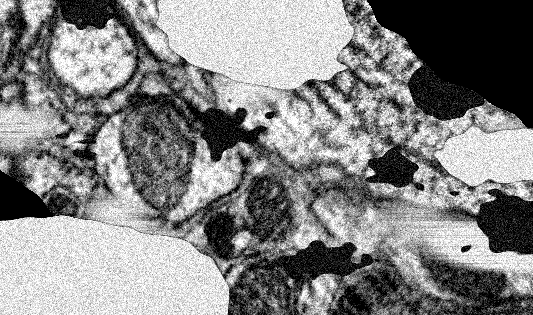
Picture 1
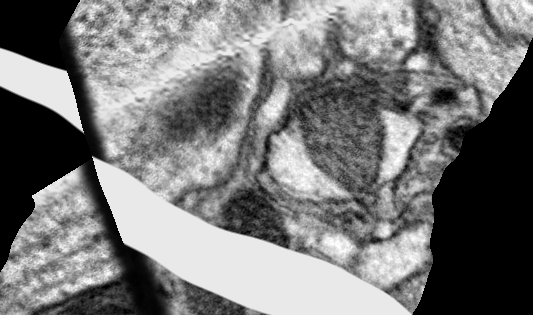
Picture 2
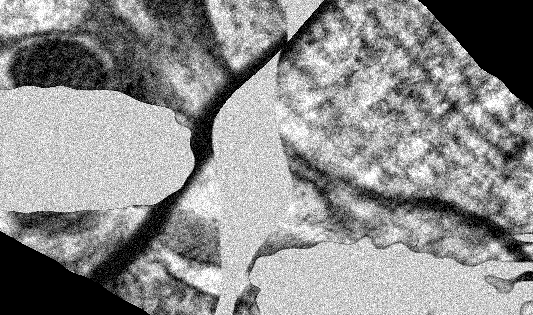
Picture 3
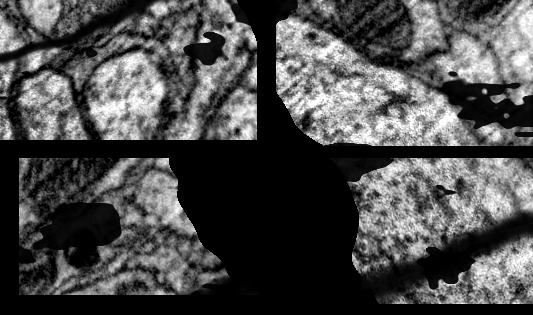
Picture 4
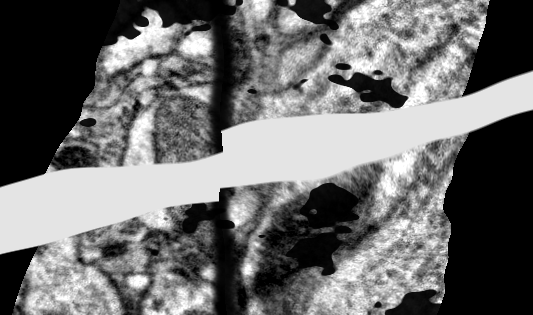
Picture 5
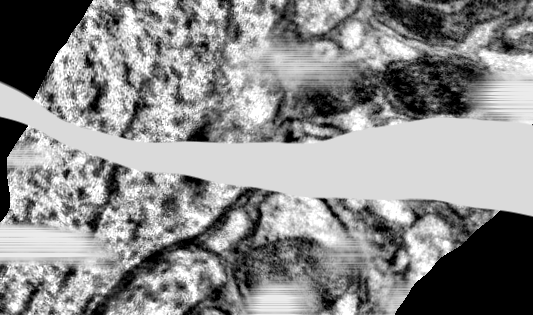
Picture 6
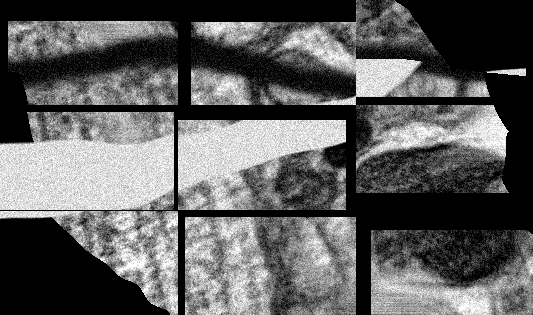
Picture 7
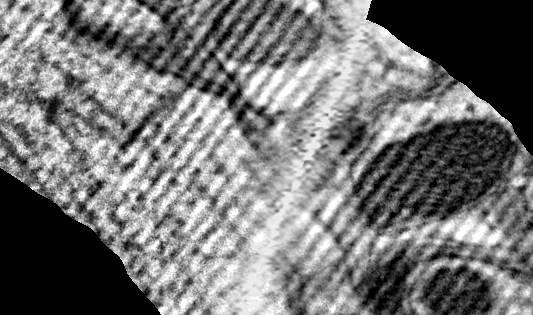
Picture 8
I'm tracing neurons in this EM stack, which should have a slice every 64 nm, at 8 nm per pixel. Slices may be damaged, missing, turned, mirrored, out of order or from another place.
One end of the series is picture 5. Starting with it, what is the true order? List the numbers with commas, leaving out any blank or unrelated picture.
5, 2, 6, 3, 4, 1, 7, 8

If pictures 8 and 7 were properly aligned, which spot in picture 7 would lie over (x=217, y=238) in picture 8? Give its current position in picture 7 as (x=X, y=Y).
(x=200, y=246)

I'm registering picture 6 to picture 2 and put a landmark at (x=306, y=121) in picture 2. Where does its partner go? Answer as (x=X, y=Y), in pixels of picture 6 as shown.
(x=265, y=248)

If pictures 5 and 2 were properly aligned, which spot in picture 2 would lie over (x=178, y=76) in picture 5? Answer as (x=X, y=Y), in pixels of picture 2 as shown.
(x=354, y=214)

